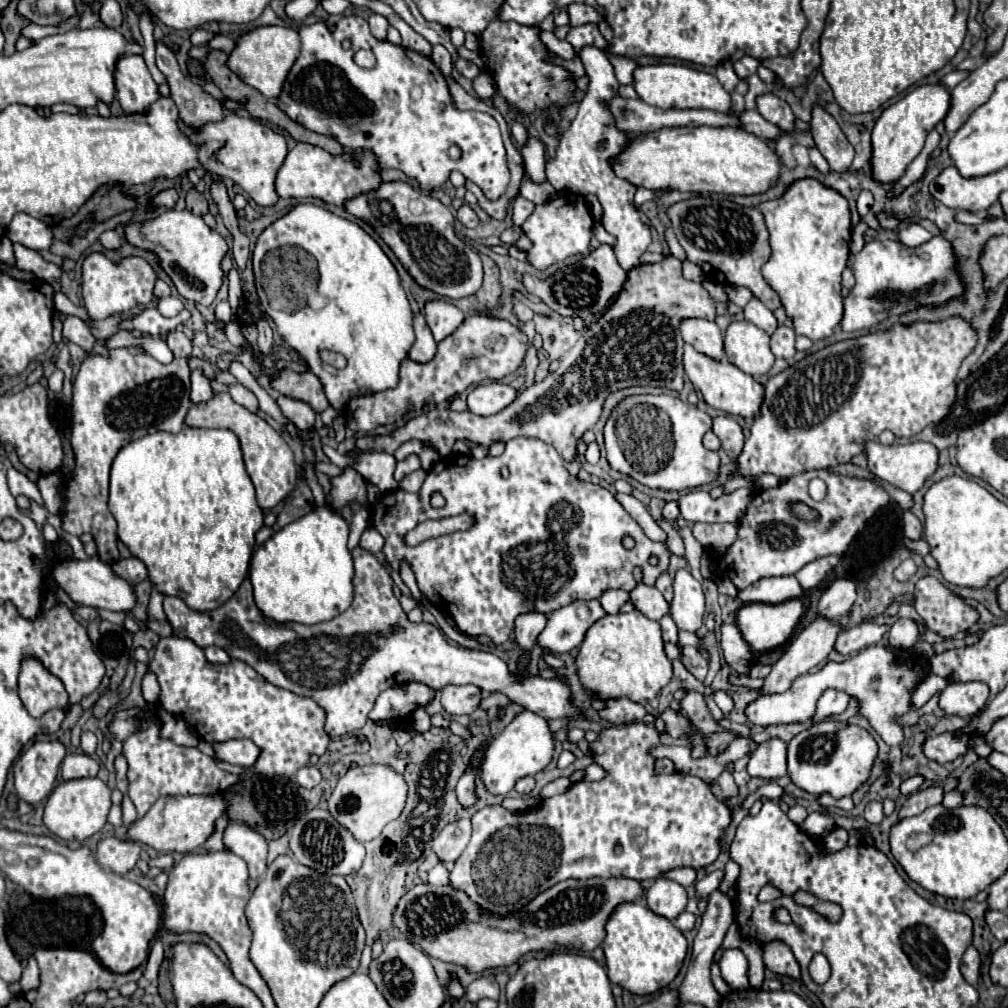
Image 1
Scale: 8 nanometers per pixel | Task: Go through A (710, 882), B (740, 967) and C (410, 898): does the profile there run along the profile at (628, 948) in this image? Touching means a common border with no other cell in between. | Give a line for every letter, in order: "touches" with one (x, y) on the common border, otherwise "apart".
A: apart
B: apart
C: touches (611, 915)

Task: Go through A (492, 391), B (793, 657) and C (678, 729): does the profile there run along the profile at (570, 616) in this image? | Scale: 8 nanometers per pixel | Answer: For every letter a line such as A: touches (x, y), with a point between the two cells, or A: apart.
A: apart
B: apart
C: apart

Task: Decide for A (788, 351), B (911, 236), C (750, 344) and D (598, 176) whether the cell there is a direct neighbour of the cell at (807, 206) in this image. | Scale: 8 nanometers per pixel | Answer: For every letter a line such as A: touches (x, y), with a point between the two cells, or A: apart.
A: touches (793, 329)
B: apart
C: apart
D: apart

